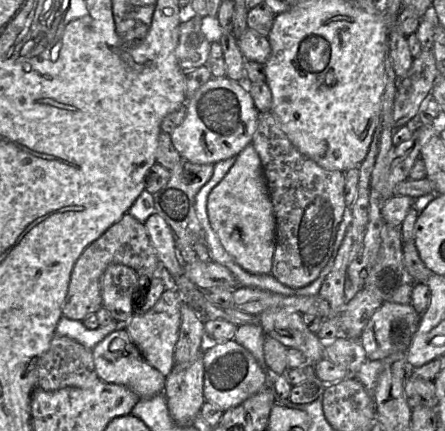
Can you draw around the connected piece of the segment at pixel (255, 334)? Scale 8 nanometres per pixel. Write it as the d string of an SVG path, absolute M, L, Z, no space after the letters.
M246 324L237 327L234 340L246 348L254 356L260 367L264 369L267 374L268 386L272 389L274 398L276 399L276 402L278 402L279 397L274 389L274 381L275 376L279 375L276 375L267 368L263 353L265 337L266 336L259 324Z

